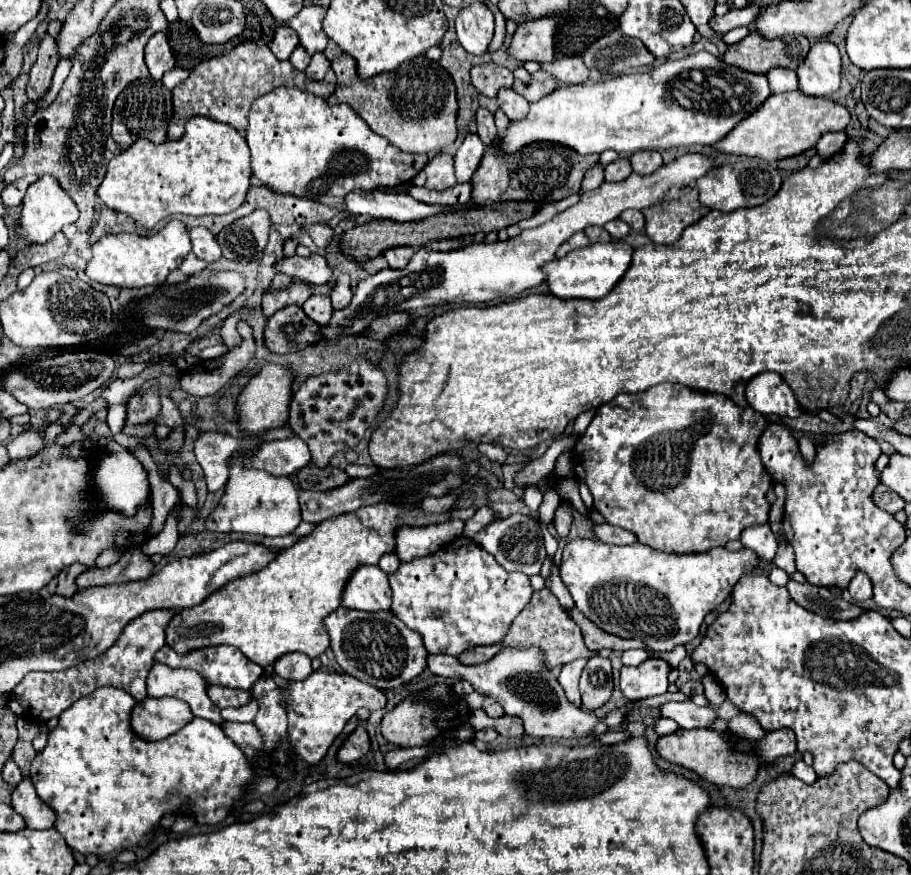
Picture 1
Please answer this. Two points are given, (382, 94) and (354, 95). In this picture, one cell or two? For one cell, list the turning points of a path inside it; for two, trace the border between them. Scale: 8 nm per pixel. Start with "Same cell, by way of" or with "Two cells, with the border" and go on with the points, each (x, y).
Same cell, by way of (368, 92)

